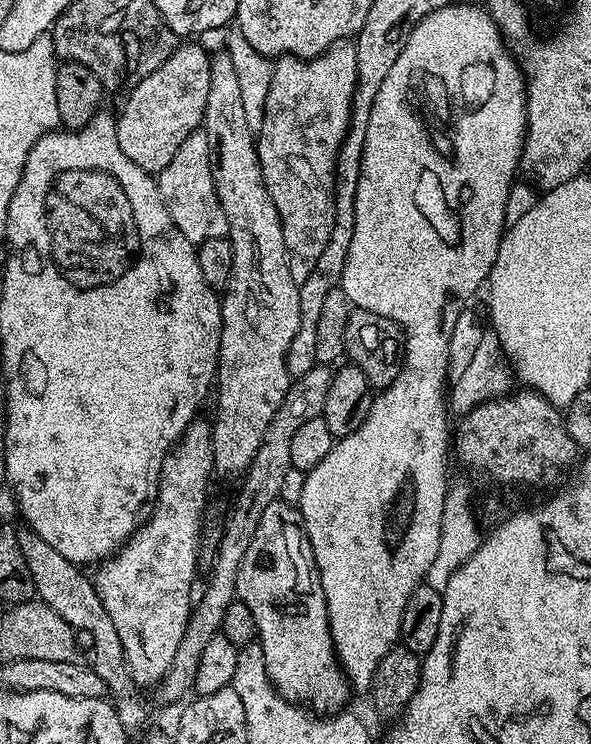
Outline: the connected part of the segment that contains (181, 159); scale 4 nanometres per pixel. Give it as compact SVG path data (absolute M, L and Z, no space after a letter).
M202 130L194 131L182 146L170 158L170 166L166 166L158 174L156 180L158 190L162 194L162 202L166 206L166 214L178 226L182 238L186 238L194 246L199 246L210 236L210 225L220 211L216 201L216 187L210 170L210 142Z

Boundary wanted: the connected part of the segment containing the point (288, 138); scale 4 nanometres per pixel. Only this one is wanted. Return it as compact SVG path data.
M352 42L334 44L313 60L282 56L272 66L270 94L266 94L266 106L256 136L256 153L262 166L266 190L282 222L282 238L288 251L290 278L294 278L298 285L310 278L310 270L314 270L314 262L318 262L322 250L326 250L326 242L330 242L330 230L334 230L336 159L342 142L348 137L357 78L358 58L355 43Z

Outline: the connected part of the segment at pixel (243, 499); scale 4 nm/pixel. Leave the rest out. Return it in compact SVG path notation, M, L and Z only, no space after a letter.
M316 364L308 373L295 377L291 386L286 390L286 398L282 398L282 406L278 406L278 414L274 414L274 422L266 426L266 434L262 438L262 446L258 446L258 454L254 454L252 464L247 472L243 473L239 481L240 493L228 512L228 521L220 532L220 545L216 548L216 561L212 564L212 573L208 576L208 585L204 593L199 593L198 599L192 605L192 613L186 626L186 634L182 634L182 642L178 642L178 651L174 653L174 662L170 662L170 670L164 675L159 685L156 700L160 704L176 704L187 692L191 693L196 686L196 675L198 674L198 658L202 658L202 650L206 650L206 642L214 638L214 634L220 631L222 614L226 614L226 606L237 599L236 583L238 582L238 570L242 566L242 558L246 558L246 550L250 550L250 542L254 538L254 530L258 530L258 522L262 522L262 514L266 514L266 506L277 503L280 500L282 482L286 479L286 470L290 470L290 441L294 439L294 433L302 422L310 422L310 418L318 418L322 415L326 406L326 393L330 390L333 369L326 364Z

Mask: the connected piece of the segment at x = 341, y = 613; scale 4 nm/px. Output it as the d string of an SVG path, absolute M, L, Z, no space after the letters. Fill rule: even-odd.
M453 2L450 6L434 10L430 15L424 16L422 22L418 22L418 26L414 26L410 38L406 38L406 46L402 46L402 54L398 54L390 74L386 74L382 90L378 90L378 98L374 98L374 106L370 110L370 126L366 130L362 154L362 174L358 178L358 194L354 202L354 238L350 238L350 254L346 258L346 270L340 279L340 289L346 294L353 308L382 314L382 318L390 318L395 324L400 325L404 334L404 362L400 366L398 378L394 378L391 386L383 389L373 399L366 422L362 422L362 426L354 434L339 437L333 443L330 454L326 454L326 458L322 458L318 466L306 473L302 498L298 505L300 518L304 522L304 533L308 535L316 569L320 575L320 585L326 598L332 645L336 647L336 658L340 661L340 666L353 689L371 689L372 682L376 679L378 662L382 662L382 658L386 658L388 651L397 647L400 640L402 610L406 610L406 598L410 598L410 594L414 594L414 590L427 577L430 562L434 562L434 554L438 554L438 542L442 538L442 510L450 491L450 408L446 403L446 389L450 384L447 360L451 334L454 333L454 326L461 323L463 316L460 315L463 314L468 299L479 288L481 291L485 287L498 258L500 241L504 239L506 231L506 202L512 186L518 180L520 155L524 149L526 133L528 89L526 77L517 58L512 55L504 33L501 32L499 24L492 19L492 13L487 7L471 8L470 5L460 2Z

